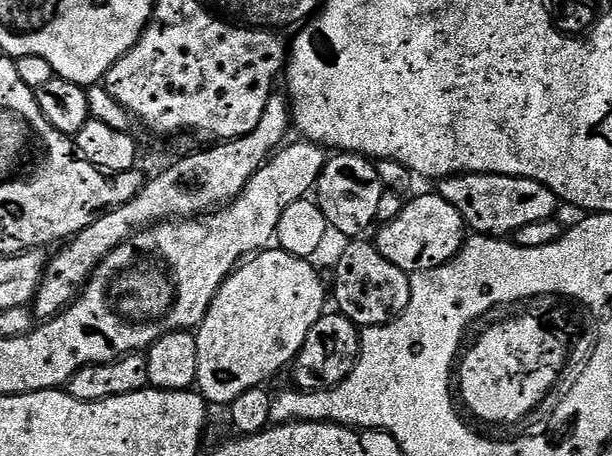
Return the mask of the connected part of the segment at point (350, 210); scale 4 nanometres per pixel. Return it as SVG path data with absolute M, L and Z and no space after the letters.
M336 152L321 171L313 190L319 209L325 215L328 225L337 227L350 239L359 239L371 224L377 221L377 206L385 192L381 175L377 175L375 161L359 153Z

